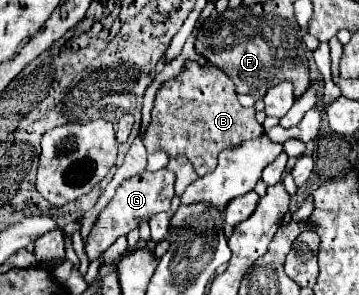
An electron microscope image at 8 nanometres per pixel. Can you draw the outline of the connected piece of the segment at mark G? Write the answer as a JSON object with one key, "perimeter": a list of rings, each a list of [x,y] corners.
{"perimeter":[[[160,169],[156,173],[144,171],[136,177],[130,177],[126,181],[122,181],[116,189],[116,195],[112,197],[112,201],[106,205],[106,209],[98,215],[98,221],[94,223],[92,231],[88,233],[86,241],[84,241],[84,251],[88,255],[90,261],[100,259],[100,255],[120,237],[120,235],[128,235],[132,229],[136,229],[142,221],[148,221],[152,215],[160,213],[160,211],[170,211],[170,201],[174,197],[174,173],[168,169]]]}

